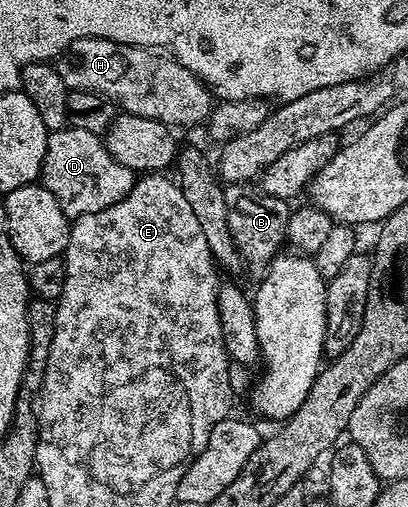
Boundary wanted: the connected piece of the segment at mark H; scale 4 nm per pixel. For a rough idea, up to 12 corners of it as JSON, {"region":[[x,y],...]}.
{"region":[[79,39],[55,60],[69,91],[173,129],[214,96],[171,55]]}

